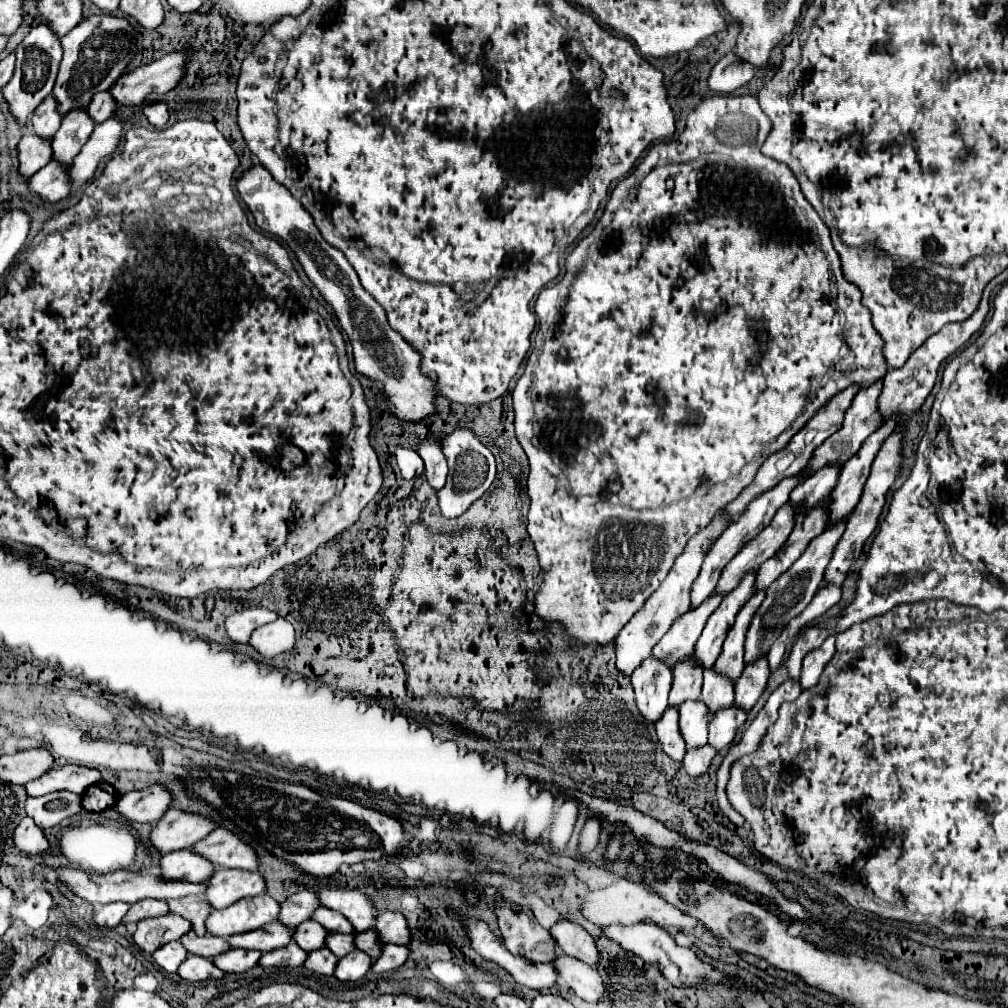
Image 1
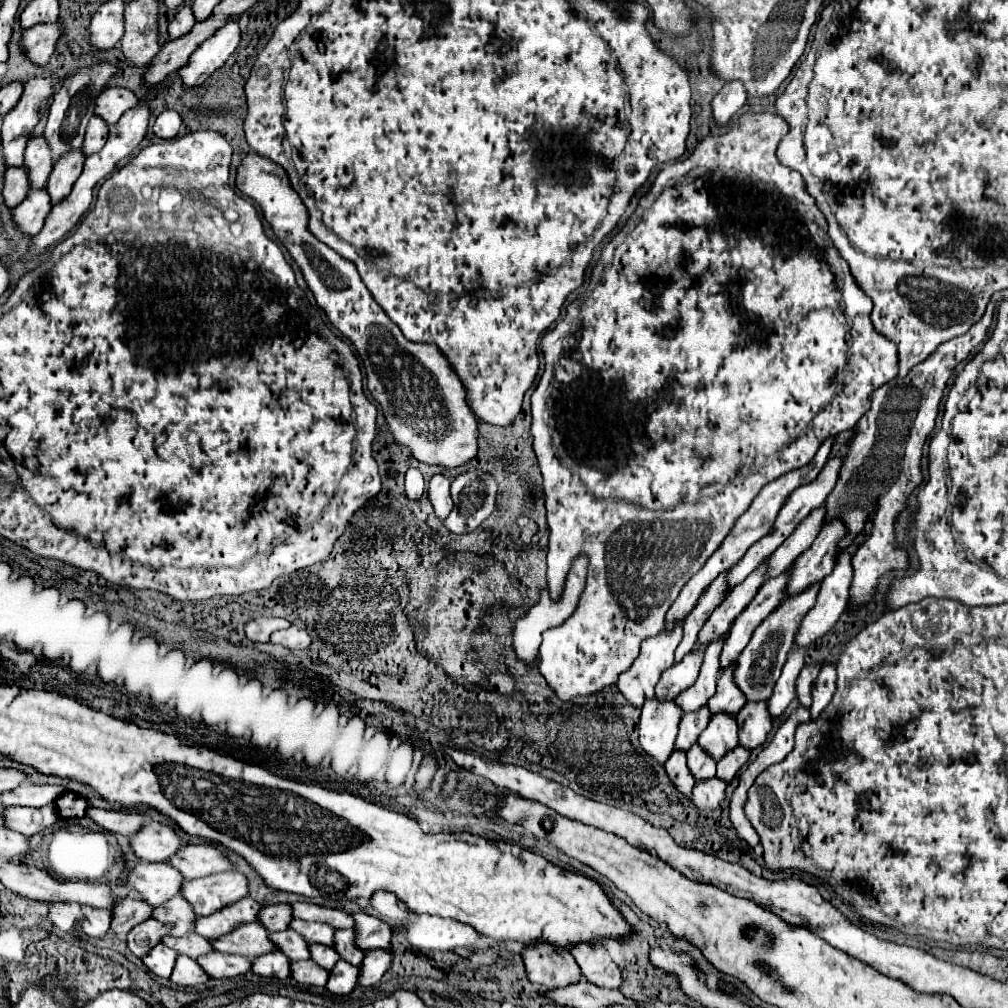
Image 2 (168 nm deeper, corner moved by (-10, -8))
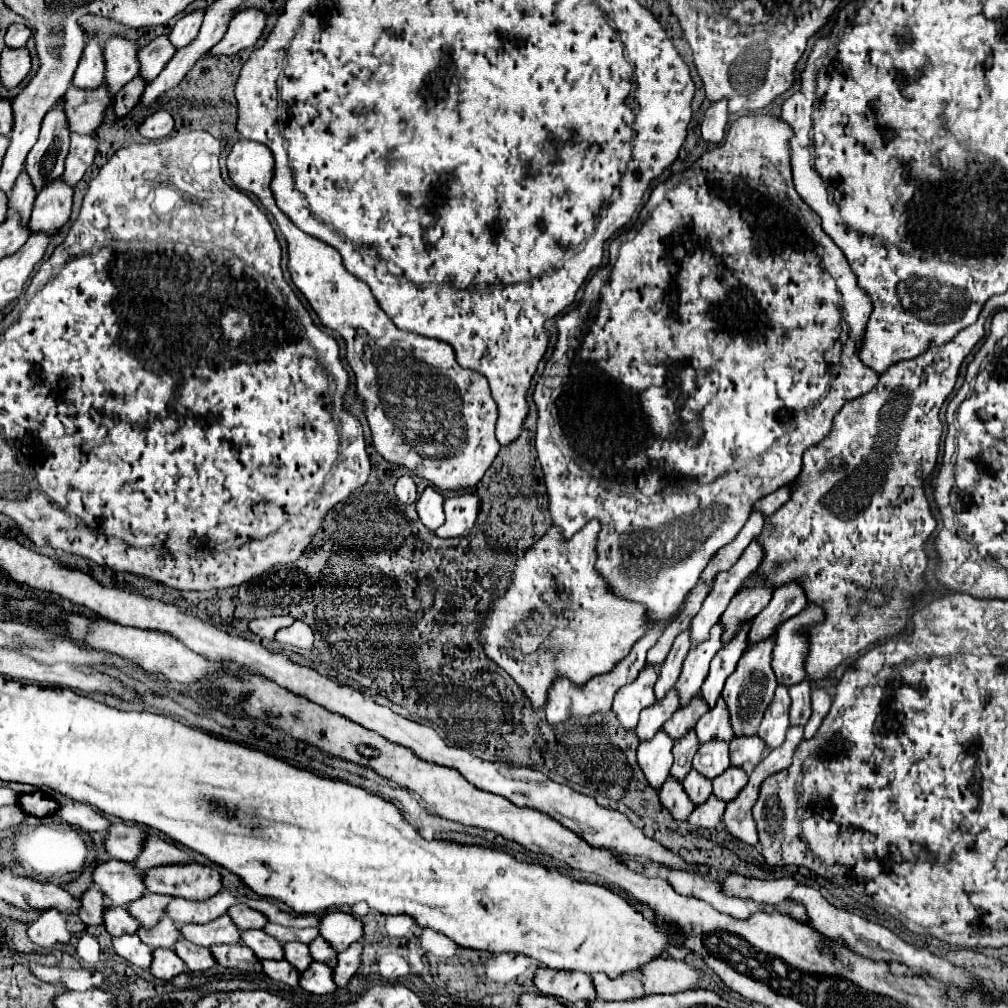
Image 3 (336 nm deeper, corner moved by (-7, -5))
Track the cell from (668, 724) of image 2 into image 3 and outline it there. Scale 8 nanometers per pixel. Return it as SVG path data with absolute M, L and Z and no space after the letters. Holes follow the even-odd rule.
M660 728L652 740L644 740L638 746L638 764L646 774L650 786L660 788L660 784L668 778L672 766L672 746L674 738Z

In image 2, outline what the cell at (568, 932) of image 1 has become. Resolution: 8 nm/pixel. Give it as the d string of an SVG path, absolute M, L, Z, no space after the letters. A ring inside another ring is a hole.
M581 943L579 947L571 949L571 955L575 957L577 965L581 967L583 977L589 983L597 987L605 987L605 989L621 987L623 983L621 969L613 963L613 959L609 957L605 949L595 949L595 947L589 947L587 943Z

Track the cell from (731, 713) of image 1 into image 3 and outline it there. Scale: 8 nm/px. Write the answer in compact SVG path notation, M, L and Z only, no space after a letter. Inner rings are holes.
M730 766L728 770L724 770L720 776L716 776L712 780L712 786L714 786L714 794L720 800L730 802L732 798L736 798L736 794L740 792L740 788L744 788L746 782L748 782L748 776L746 776L744 768Z

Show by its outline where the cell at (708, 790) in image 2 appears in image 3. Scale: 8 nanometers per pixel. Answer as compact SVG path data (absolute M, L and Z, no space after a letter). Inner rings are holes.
M712 794L706 802L702 802L702 804L698 804L694 808L688 822L694 826L694 830L698 830L698 828L714 828L722 818L724 808L726 808L726 802Z

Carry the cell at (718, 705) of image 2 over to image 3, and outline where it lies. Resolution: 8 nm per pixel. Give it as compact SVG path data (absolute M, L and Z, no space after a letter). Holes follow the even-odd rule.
M722 696L718 698L716 706L710 708L696 722L696 734L698 734L700 742L708 742L712 738L726 740L726 742L732 740L734 730L732 730L732 722L730 722L730 712L728 712L728 706L726 706L726 702L724 702Z

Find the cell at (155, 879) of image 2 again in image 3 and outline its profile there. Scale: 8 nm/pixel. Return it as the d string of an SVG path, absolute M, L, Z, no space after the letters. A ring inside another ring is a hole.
M122 860L100 864L94 870L94 882L102 888L110 906L124 906L146 894L144 872Z

